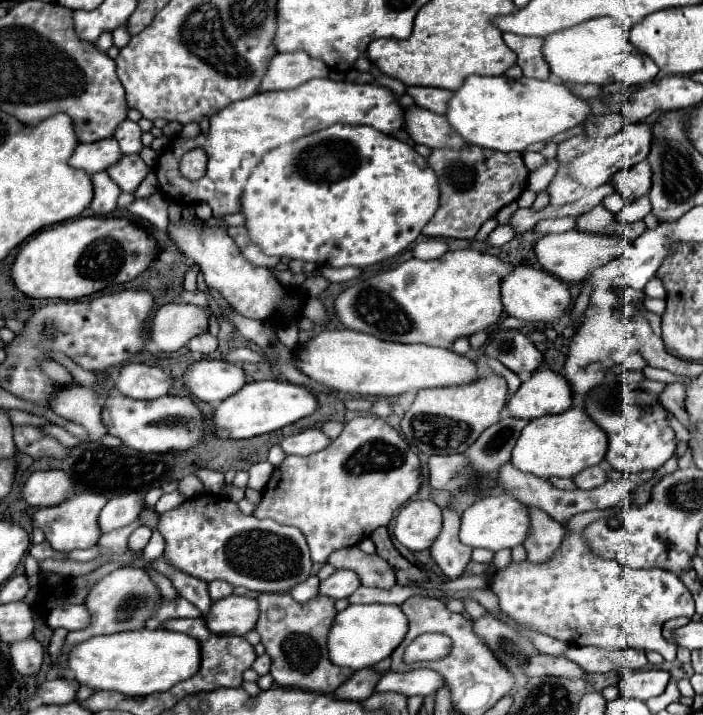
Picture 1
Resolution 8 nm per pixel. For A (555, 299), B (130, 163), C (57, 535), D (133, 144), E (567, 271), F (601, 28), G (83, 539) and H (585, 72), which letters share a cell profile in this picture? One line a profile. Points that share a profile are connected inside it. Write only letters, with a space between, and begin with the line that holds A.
A
B
C G
D
E
F H

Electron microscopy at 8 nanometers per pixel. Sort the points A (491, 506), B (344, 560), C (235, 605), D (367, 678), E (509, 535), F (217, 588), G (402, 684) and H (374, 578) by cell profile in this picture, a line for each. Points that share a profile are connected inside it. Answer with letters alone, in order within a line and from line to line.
A E
B H
C
D
F
G

